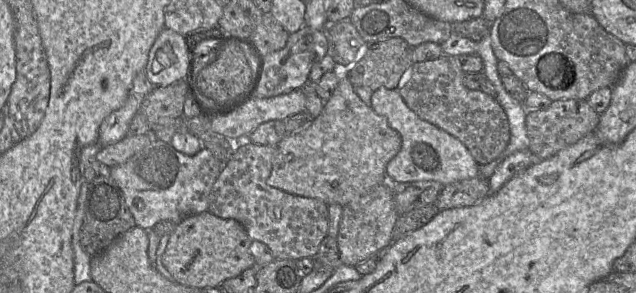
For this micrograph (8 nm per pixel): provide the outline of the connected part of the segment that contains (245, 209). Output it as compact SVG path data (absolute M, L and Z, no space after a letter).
M247 137L233 141L237 149L213 185L208 212L238 221L252 240L270 248L275 259L314 258L328 235L328 205L320 199L290 194L267 184L276 146L253 144Z

